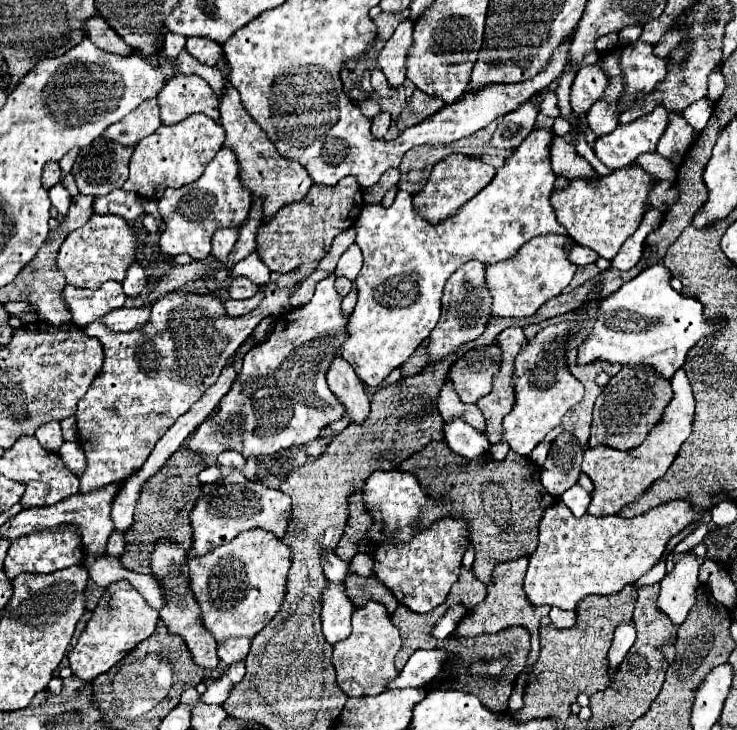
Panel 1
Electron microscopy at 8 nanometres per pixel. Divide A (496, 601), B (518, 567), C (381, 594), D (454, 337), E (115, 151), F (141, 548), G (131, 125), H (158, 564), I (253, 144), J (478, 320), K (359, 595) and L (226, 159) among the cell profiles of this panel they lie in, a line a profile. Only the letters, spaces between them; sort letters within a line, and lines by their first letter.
A B
C K
D J
E
F
G
H
I
L

